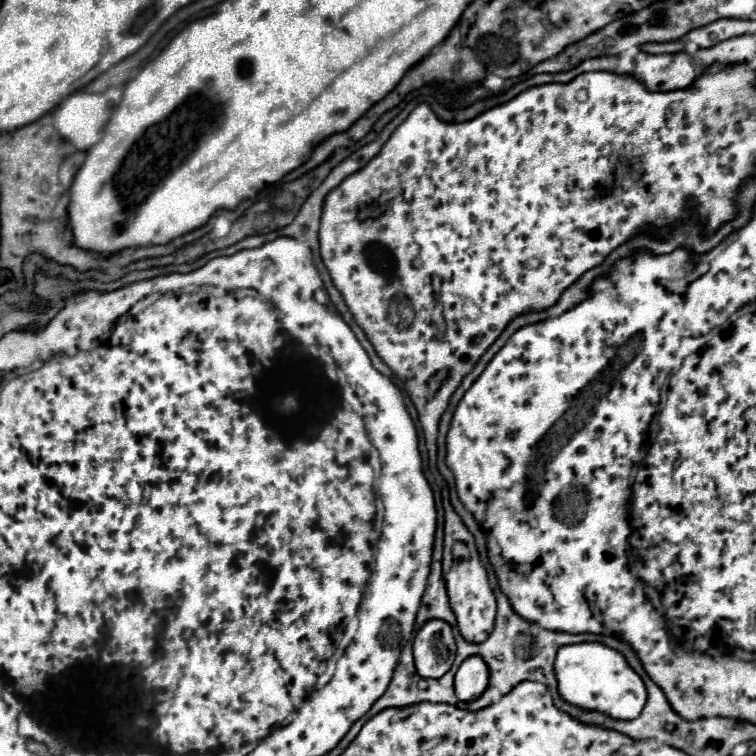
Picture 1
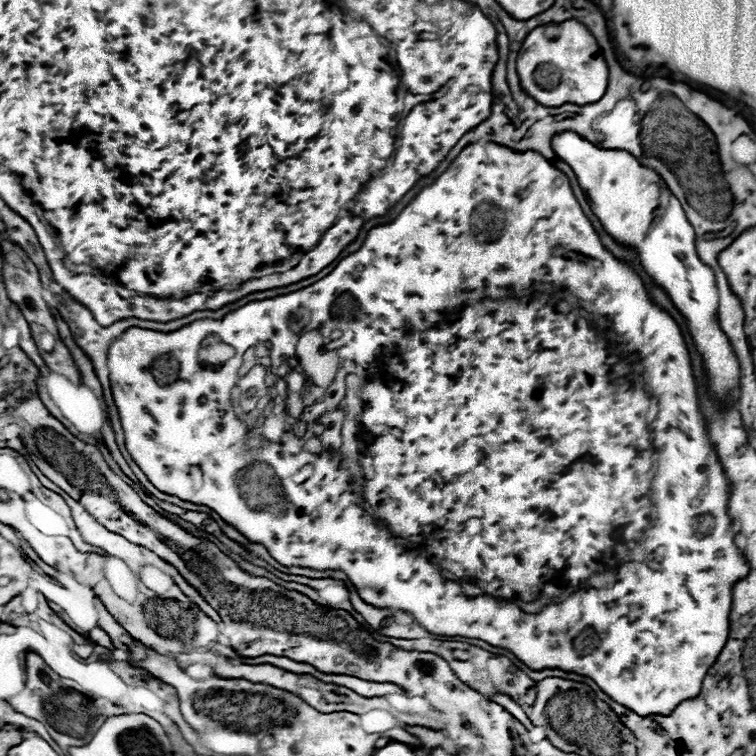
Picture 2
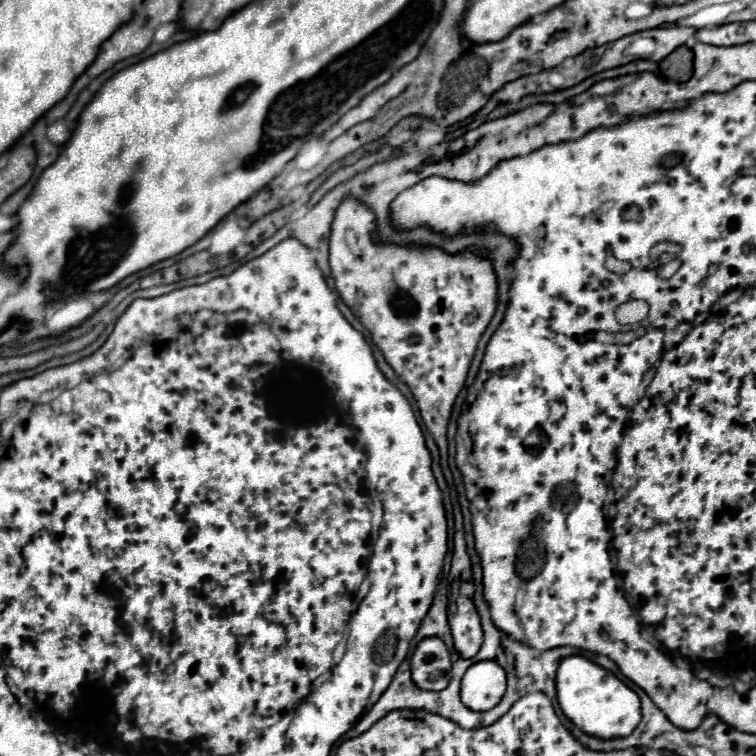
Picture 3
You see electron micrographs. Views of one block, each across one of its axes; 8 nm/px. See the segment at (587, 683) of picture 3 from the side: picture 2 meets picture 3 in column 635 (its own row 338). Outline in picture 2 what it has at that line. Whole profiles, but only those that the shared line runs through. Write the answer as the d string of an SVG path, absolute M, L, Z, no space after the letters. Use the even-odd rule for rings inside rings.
M562 132L556 134L552 138L552 148L556 152L556 156L560 160L564 160L576 174L580 188L584 190L588 204L592 208L592 212L600 218L604 230L618 242L624 246L630 246L634 250L638 250L640 256L640 264L644 268L644 272L654 280L654 284L658 284L660 288L664 288L664 292L670 296L672 304L680 310L680 314L686 320L688 332L694 340L696 350L700 352L702 360L704 360L704 368L706 368L706 376L708 376L708 384L710 384L710 394L714 400L720 402L720 406L730 404L732 400L738 400L738 390L740 390L740 362L734 354L734 348L728 340L728 336L722 332L716 312L718 312L718 288L714 282L714 272L712 268L708 268L696 254L696 234L692 224L688 222L680 202L676 200L676 196L668 190L666 182L662 180L660 174L656 174L652 168L642 166L632 154L624 152L624 150L604 150L604 148L596 148L592 142L584 140L582 136L578 136L576 132Z

